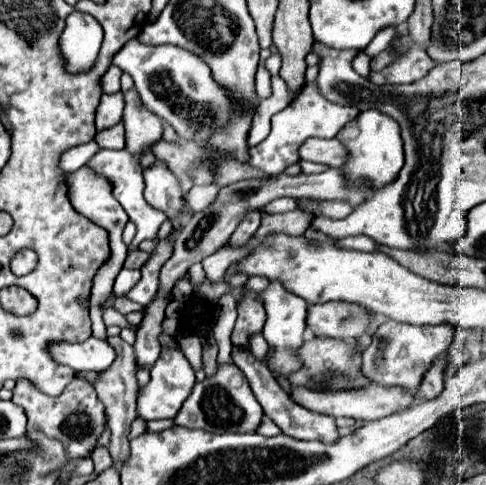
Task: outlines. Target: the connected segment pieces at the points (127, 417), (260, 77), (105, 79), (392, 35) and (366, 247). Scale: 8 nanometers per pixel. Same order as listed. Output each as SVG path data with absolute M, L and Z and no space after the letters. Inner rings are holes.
M113 336L107 340L113 350L117 352L115 364L111 364L111 368L107 372L101 372L99 380L95 382L95 390L99 394L99 400L105 404L105 412L109 416L109 426L111 426L111 444L109 444L109 452L113 456L113 464L121 466L125 464L127 456L129 456L129 428L131 422L137 418L137 380L135 380L135 358L133 358L133 346L129 346L127 342L123 342L119 336Z
M259 65L255 75L255 90L259 92L259 98L271 96L271 74L263 65Z
M109 66L109 70L101 76L101 88L105 94L117 94L121 90L121 70L117 66Z
M393 26L383 28L383 32L379 32L379 34L369 42L369 46L365 48L365 54L367 54L369 58L375 58L379 52L387 50L389 44L391 44L395 38L397 38L397 28L393 28Z
M367 236L341 238L341 240L335 240L335 246L345 248L345 250L359 250L359 252L373 252L373 250L377 250L375 240L371 240L371 238L367 238Z

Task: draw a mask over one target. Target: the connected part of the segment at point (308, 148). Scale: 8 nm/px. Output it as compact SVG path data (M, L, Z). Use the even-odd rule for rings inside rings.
M337 138L307 140L307 144L303 144L299 154L301 154L301 160L321 162L321 164L331 166L331 168L341 168L347 162L347 148Z

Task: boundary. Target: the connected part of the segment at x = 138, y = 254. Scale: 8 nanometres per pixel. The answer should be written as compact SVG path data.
M136 250L129 252L127 258L125 258L125 264L123 264L123 266L125 266L125 268L140 269L147 258L149 258L149 254L145 254L143 251Z

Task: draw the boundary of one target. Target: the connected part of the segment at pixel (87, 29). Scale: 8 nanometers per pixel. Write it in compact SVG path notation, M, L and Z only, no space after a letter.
M71 12L67 28L61 36L61 52L69 72L89 70L99 54L103 40L103 28L93 16L83 12Z

